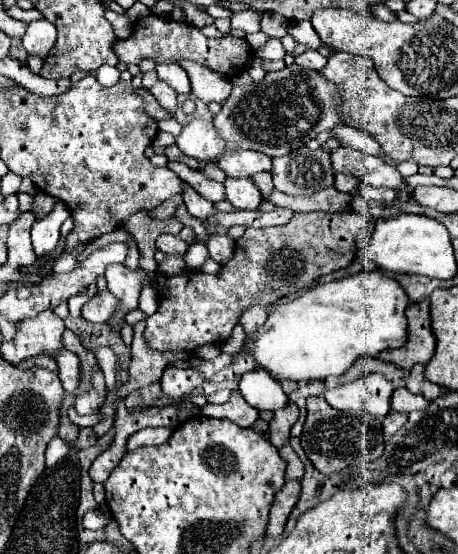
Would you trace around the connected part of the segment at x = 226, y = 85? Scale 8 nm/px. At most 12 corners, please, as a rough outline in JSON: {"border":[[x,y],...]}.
{"border":[[190,60],[180,62],[192,94],[204,104],[226,102],[232,82]]}

